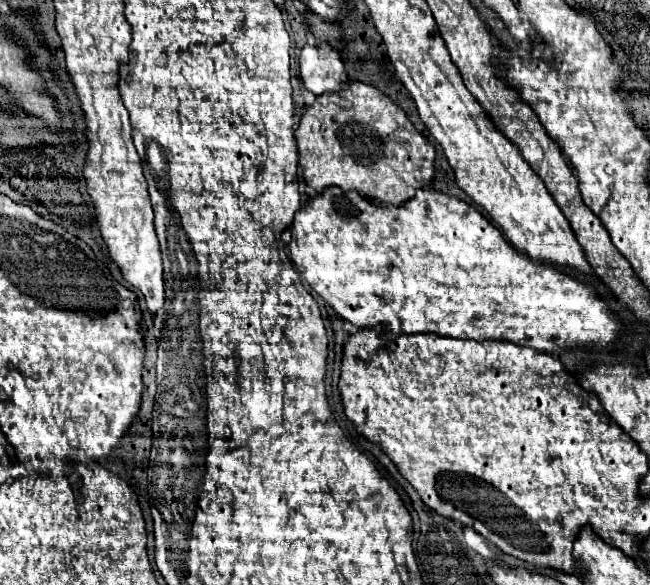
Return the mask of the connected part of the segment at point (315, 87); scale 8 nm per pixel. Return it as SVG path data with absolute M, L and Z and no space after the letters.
M307 44L301 50L299 72L305 88L315 96L335 92L347 84L347 70L341 56L329 46Z

